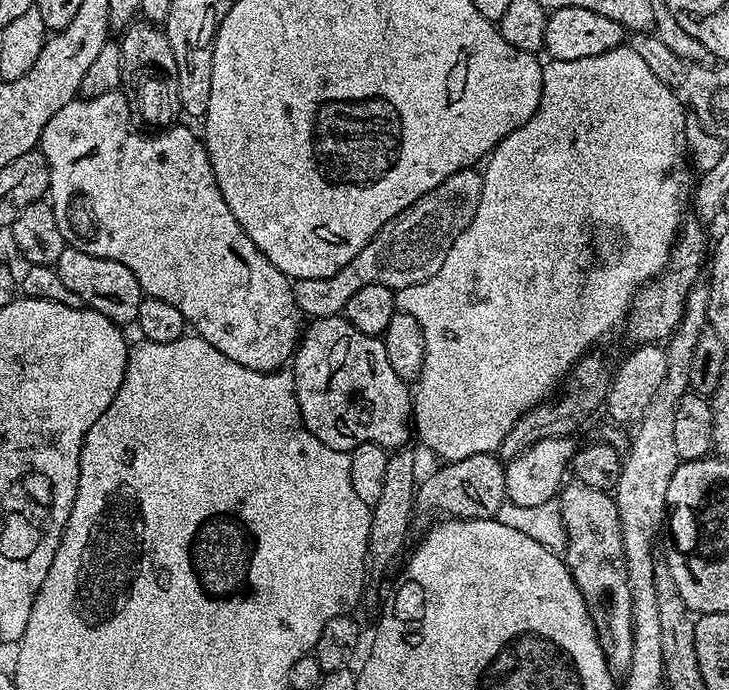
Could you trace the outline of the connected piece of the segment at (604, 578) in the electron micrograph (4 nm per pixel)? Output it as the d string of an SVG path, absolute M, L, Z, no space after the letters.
M575 482L565 483L561 487L558 503L568 539L562 549L562 559L596 623L596 635L609 668L616 674L627 673L634 654L634 625L618 506L609 493Z

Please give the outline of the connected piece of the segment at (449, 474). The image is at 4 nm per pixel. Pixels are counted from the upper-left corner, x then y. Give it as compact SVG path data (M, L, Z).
M490 452L470 454L470 458L444 462L439 466L437 472L419 481L414 501L417 509L440 511L441 517L453 520L491 520L498 506L507 501L506 474L499 455Z

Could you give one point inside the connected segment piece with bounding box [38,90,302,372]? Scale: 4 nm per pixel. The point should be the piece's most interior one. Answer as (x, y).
(151, 202)

